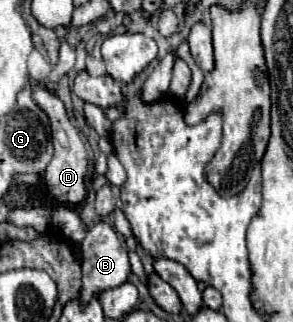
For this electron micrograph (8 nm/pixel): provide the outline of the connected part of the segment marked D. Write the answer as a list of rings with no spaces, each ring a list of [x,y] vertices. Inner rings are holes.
[[[31,83],[33,93],[35,93],[35,103],[47,113],[49,121],[51,121],[51,131],[53,131],[53,145],[55,145],[55,155],[53,161],[49,163],[49,167],[45,169],[45,187],[49,191],[49,195],[63,205],[71,205],[77,207],[85,201],[87,197],[87,189],[89,189],[89,159],[87,159],[87,151],[85,145],[79,137],[79,131],[73,127],[73,123],[69,121],[63,103],[59,101],[57,95],[51,95],[47,89],[39,87],[37,83]]]

